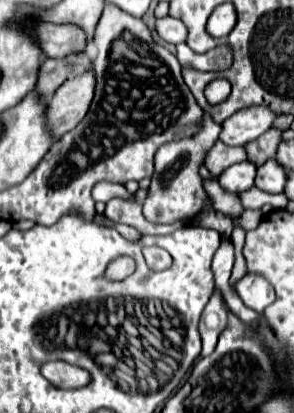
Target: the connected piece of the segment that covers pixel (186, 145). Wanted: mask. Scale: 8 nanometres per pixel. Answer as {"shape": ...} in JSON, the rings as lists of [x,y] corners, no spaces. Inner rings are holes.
{"shape":[[[203,113],[201,119],[201,127],[195,135],[179,139],[179,141],[171,141],[165,143],[157,149],[155,153],[155,173],[151,177],[151,187],[149,187],[149,195],[143,203],[143,217],[153,217],[147,219],[151,223],[175,223],[175,221],[187,221],[193,219],[205,199],[207,193],[203,189],[201,183],[201,175],[199,175],[199,167],[203,165],[203,159],[207,155],[207,151],[211,149],[211,145],[215,145],[215,141],[219,139],[221,133],[221,125],[213,121],[213,117],[209,113]]]}

